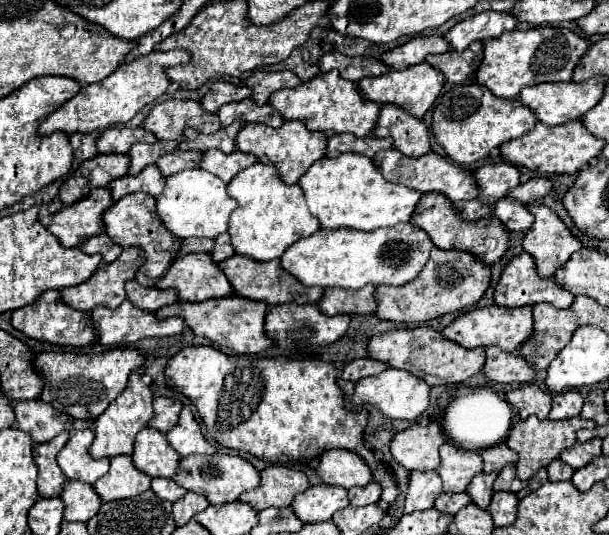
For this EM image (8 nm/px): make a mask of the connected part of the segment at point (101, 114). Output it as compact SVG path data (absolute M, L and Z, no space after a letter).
M173 49L173 51L153 51L145 57L133 59L131 63L123 63L107 79L81 87L81 91L71 101L61 105L57 111L53 111L41 123L39 133L41 135L51 135L53 131L63 131L67 135L71 135L75 131L89 133L89 131L95 131L95 129L105 129L105 127L111 127L111 125L127 123L129 119L133 119L133 115L141 107L153 103L157 97L161 97L167 91L171 81L169 81L169 77L165 77L165 71L169 67L183 65L183 63L189 63L189 61L191 61L191 57L185 49Z

